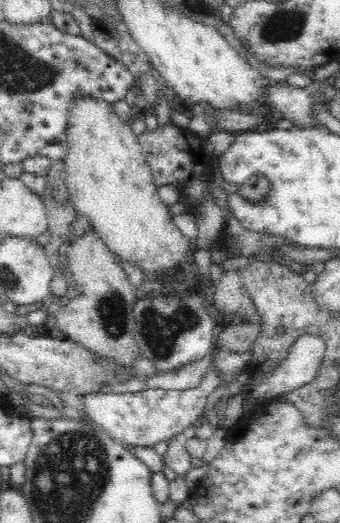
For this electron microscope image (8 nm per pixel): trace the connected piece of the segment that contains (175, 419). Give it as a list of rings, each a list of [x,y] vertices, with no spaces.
[[[210,365],[202,382],[196,388],[188,390],[164,390],[154,388],[133,393],[90,392],[80,394],[80,404],[83,412],[91,423],[103,428],[109,438],[124,445],[150,446],[158,442],[168,442],[173,437],[180,436],[186,428],[200,418],[208,394],[212,394],[220,386],[218,373]]]

